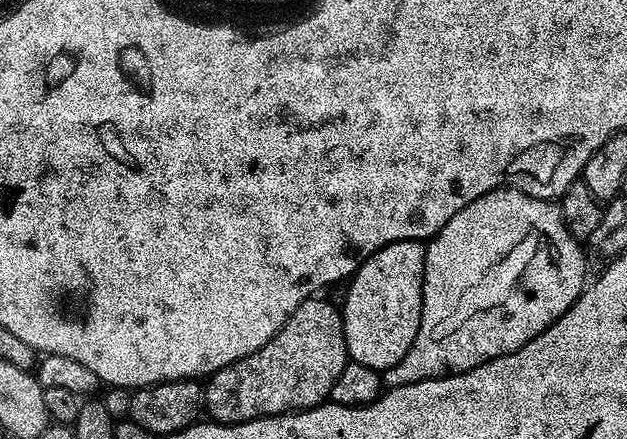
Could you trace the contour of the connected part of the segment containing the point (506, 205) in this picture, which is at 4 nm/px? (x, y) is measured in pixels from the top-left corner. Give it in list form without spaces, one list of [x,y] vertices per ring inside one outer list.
[[[508,185],[483,193],[483,197],[475,197],[475,201],[471,201],[471,205],[459,209],[455,213],[455,217],[451,217],[451,221],[447,221],[447,225],[443,225],[443,229],[439,229],[439,233],[428,240],[425,249],[423,305],[421,306],[419,333],[415,333],[415,341],[411,345],[411,349],[407,349],[407,357],[403,357],[403,361],[399,361],[399,365],[395,365],[388,371],[388,382],[396,385],[458,375],[464,371],[475,369],[500,355],[515,353],[518,345],[539,337],[539,333],[543,333],[543,329],[547,329],[552,320],[563,317],[563,313],[567,309],[571,309],[574,298],[580,295],[587,286],[587,278],[585,279],[586,252],[583,247],[583,252],[581,252],[581,247],[582,244],[574,239],[573,234],[567,229],[567,225],[561,216],[560,206],[556,202],[548,199],[536,199],[527,193],[516,191],[514,187]]]

